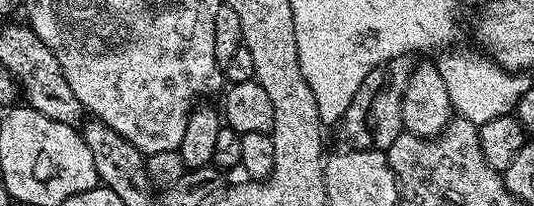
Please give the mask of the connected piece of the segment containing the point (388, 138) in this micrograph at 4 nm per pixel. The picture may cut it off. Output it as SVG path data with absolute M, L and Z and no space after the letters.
M401 55L376 66L367 74L347 111L339 121L339 129L354 149L387 150L403 132L402 96L413 74L414 61L408 55Z

